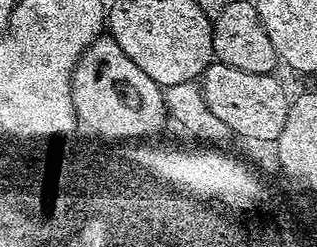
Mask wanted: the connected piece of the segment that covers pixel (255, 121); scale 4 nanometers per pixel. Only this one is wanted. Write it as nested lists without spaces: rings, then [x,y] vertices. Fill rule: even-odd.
[[[214,61],[201,76],[200,86],[206,103],[213,108],[215,115],[228,125],[231,133],[235,136],[243,135],[246,139],[255,139],[258,143],[273,144],[284,129],[291,105],[291,100],[286,99],[286,91],[282,88],[281,81],[274,78],[273,74],[257,75],[224,70],[221,63]]]

